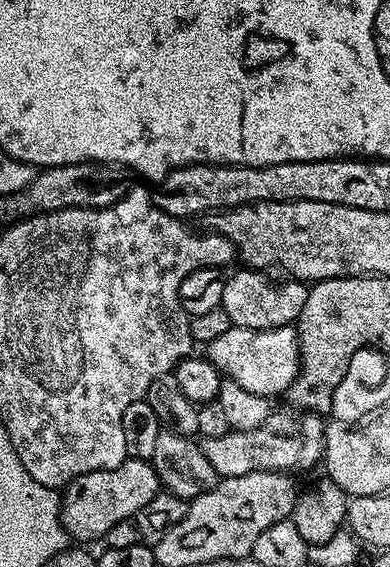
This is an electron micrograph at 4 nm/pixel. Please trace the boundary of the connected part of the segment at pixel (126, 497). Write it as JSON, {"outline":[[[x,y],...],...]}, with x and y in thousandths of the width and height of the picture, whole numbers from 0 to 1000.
{"outline":[[[326,806],[297,825],[226,832],[215,840],[195,840],[156,866],[159,928],[172,944],[192,958],[231,959],[238,949],[269,951],[277,931],[318,910],[338,910],[338,903],[369,896],[390,875],[410,869],[410,852],[392,820],[369,808]]]}

